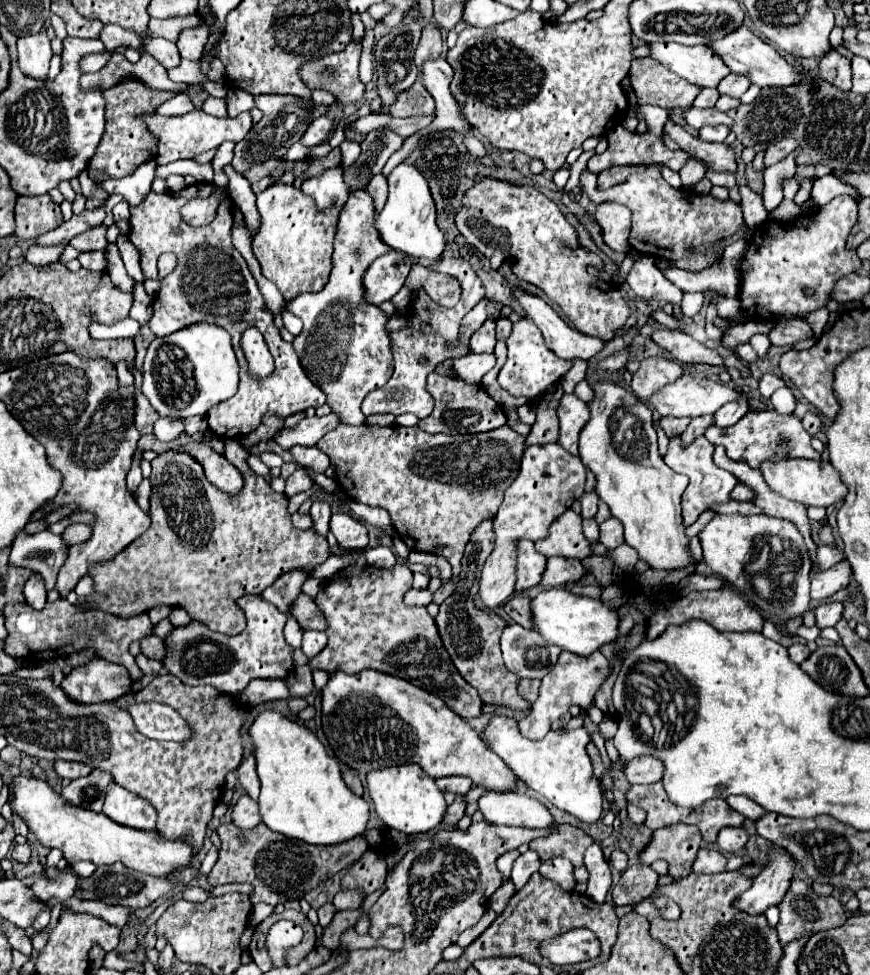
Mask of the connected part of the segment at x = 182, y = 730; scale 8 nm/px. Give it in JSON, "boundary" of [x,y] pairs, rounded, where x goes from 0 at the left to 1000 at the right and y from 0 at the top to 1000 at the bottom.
{"boundary":[[[154,710],[140,714],[136,722],[140,722],[140,726],[145,726],[152,732],[156,747],[166,755],[177,759],[202,759],[202,761],[218,757],[216,743],[207,736],[207,732],[200,726],[182,720],[156,722],[152,718],[152,712]]]}

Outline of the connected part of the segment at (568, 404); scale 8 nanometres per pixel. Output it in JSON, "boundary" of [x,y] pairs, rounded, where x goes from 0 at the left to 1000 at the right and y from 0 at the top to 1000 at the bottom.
{"boundary":[[[648,404],[641,414],[641,429],[644,429],[644,443],[648,445],[646,455],[653,464],[664,466],[664,443],[669,435],[676,431],[676,418],[674,412],[662,408],[660,404]]]}

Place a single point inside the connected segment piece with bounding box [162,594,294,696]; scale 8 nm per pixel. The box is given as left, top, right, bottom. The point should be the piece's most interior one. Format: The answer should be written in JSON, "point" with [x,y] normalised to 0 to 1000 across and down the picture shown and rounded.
{"point":[226,672]}

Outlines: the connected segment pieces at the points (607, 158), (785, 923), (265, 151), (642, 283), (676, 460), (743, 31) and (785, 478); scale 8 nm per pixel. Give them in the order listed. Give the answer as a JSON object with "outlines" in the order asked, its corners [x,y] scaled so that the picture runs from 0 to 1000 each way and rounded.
{"outlines":[[[[732,108],[729,111],[723,111],[722,117],[733,121],[733,117],[738,117],[743,127],[745,127],[745,135],[743,137],[729,137],[729,135],[720,135],[715,129],[708,129],[701,139],[699,139],[699,154],[694,158],[683,158],[676,164],[676,174],[683,178],[690,178],[697,172],[703,170],[720,170],[720,168],[766,168],[772,174],[782,174],[795,160],[791,156],[772,156],[763,150],[761,146],[761,127],[768,123],[768,117],[763,111],[749,108]]],[[[910,903],[908,913],[903,915],[901,923],[897,925],[897,946],[894,946],[892,954],[894,954],[897,968],[903,970],[910,964],[926,960],[929,956],[945,956],[952,952],[963,952],[970,946],[972,946],[972,935],[968,931],[966,923],[961,923],[959,919],[949,919],[949,921],[938,919],[929,907],[924,907],[922,903]]],[[[299,96],[292,98],[294,109],[301,113],[301,123],[297,127],[290,129],[290,133],[285,135],[285,139],[280,144],[276,144],[269,152],[269,164],[264,166],[267,172],[274,178],[280,178],[283,174],[287,174],[294,168],[301,168],[310,162],[324,162],[331,152],[343,146],[347,142],[347,137],[352,135],[356,123],[370,119],[375,115],[375,109],[366,109],[359,103],[345,103],[340,98],[308,98],[308,96]]],[[[736,263],[729,269],[720,289],[736,306],[743,306],[743,308],[752,306],[752,308],[770,310],[775,314],[784,312],[784,297],[763,285],[763,281],[754,275],[752,265],[747,263]]],[[[775,447],[770,449],[770,455],[768,455],[768,464],[763,468],[766,476],[775,482],[775,484],[784,484],[784,486],[791,486],[793,490],[793,496],[791,501],[786,503],[784,507],[784,533],[786,533],[786,539],[793,539],[809,523],[814,523],[816,519],[821,517],[834,517],[839,515],[839,505],[846,501],[848,496],[848,490],[844,486],[839,486],[837,482],[828,480],[821,476],[821,455],[816,455],[809,447],[802,447],[795,455],[791,457],[784,457],[784,451],[782,447]]],[[[857,27],[846,29],[844,33],[834,35],[828,41],[814,43],[811,47],[818,49],[821,53],[825,53],[825,57],[839,70],[839,74],[857,78],[862,82],[862,86],[869,86],[869,88],[878,90],[878,88],[908,88],[908,86],[917,86],[920,84],[920,76],[885,45],[874,41]]],[[[903,470],[903,472],[878,472],[874,476],[874,484],[885,498],[887,505],[906,511],[922,515],[926,519],[954,519],[966,515],[972,509],[972,496],[966,492],[963,484],[956,480],[954,474],[940,472],[926,472],[926,470]]]]}

